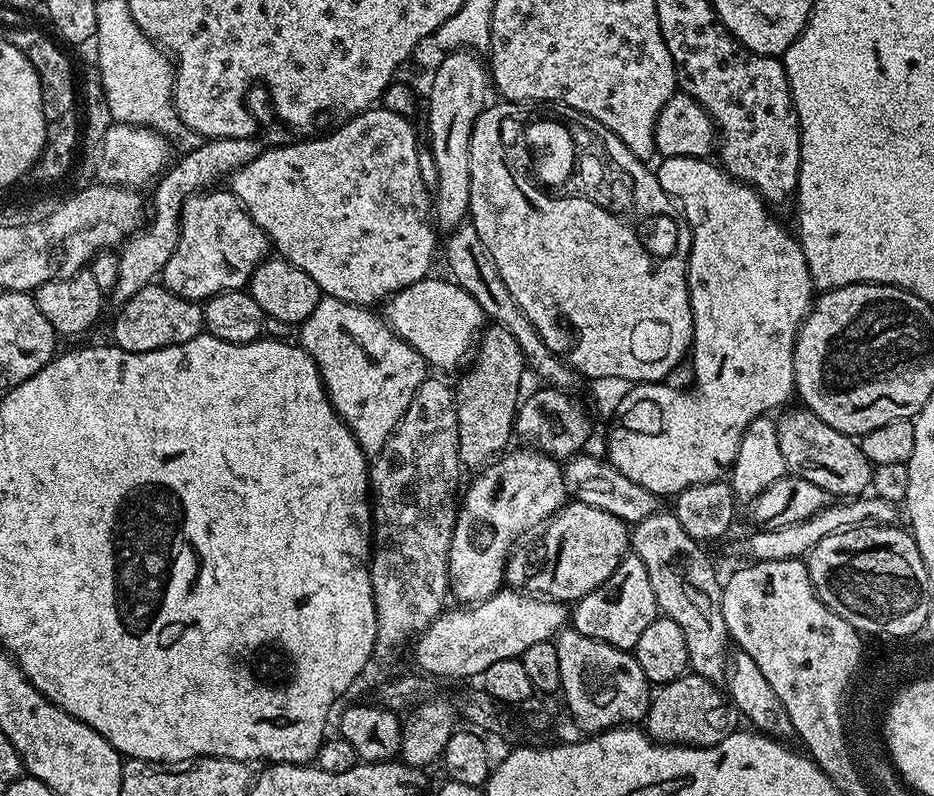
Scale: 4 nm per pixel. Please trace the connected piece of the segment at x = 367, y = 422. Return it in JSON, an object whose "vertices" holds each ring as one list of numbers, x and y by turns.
{"vertices":[[321,295,318,306,314,306,314,314,310,314,310,318,306,318,303,324,299,325,298,328,298,332,300,332,298,343,300,347,305,348,314,358,314,362,318,366,320,377,324,383,324,389,328,392,328,401,330,401,332,407,335,408,336,415,344,419,344,425,354,434,358,446,362,446,364,455,369,458,375,458,382,450,382,446,386,446,390,434,398,426,400,419,406,414,406,410,410,406,410,402,414,398,418,386,422,386,422,382,429,379,430,376,430,365,428,361,422,358,422,354,418,354,418,350,414,350,414,346,410,346,398,333,394,332,383,315,375,316,372,312,375,311,373,311,371,307,351,304,350,302,339,300,333,296]]}

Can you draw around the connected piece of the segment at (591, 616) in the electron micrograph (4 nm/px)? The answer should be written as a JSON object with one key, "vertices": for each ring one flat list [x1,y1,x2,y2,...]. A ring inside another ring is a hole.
{"vertices":[[634,554,624,557,624,561,590,594,575,601,570,612,570,624,578,630,578,634,586,634,586,638,594,638,598,642,606,642,615,648,635,649,638,638,646,631,646,626,654,622,658,615,654,590,650,586,650,574,646,574,646,566]]}

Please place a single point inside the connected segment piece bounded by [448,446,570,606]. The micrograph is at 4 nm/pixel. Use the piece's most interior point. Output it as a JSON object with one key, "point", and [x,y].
{"point":[520,490]}

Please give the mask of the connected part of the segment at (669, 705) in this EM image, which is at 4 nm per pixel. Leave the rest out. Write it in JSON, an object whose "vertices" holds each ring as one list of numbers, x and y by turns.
{"vertices":[[685,674,674,678,674,682,659,685,651,693,648,701,646,731,657,744,684,744,687,748,705,748,720,744,730,734,738,731,742,724,739,710,733,706,723,691,715,683,695,674]]}

